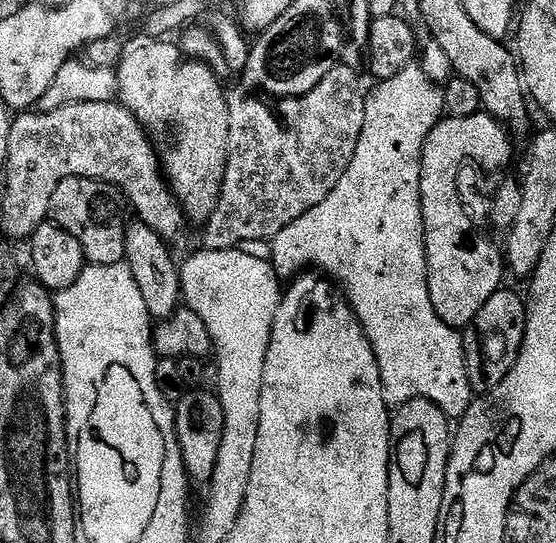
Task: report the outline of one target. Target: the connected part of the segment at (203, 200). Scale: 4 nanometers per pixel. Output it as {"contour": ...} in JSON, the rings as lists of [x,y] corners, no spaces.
{"contour":[[[152,39],[150,42],[140,42],[136,48],[133,46],[128,47],[124,54],[119,57],[117,65],[117,100],[123,107],[135,113],[135,117],[139,119],[139,123],[143,125],[144,129],[150,130],[152,133],[163,132],[167,128],[167,124],[171,124],[171,145],[167,150],[163,150],[161,154],[162,169],[165,173],[165,179],[171,189],[174,192],[176,198],[183,206],[183,211],[188,217],[191,216],[195,220],[200,222],[206,221],[210,217],[211,213],[219,207],[219,197],[223,195],[223,179],[227,176],[227,166],[229,163],[229,149],[231,146],[231,109],[229,107],[228,93],[223,93],[224,82],[218,75],[216,75],[213,68],[203,60],[199,58],[188,58],[189,60],[183,60],[183,52],[175,44],[169,43],[166,39]]]}

